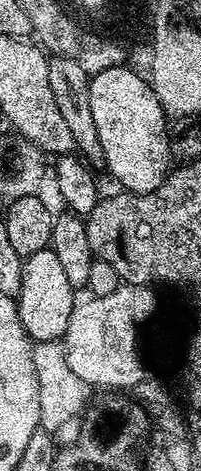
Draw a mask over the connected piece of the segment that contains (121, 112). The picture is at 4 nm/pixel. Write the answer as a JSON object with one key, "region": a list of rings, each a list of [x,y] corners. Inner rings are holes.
{"region":[[[126,64],[113,66],[91,77],[90,95],[92,96],[92,117],[96,120],[96,132],[100,132],[100,144],[104,148],[104,156],[106,157],[104,163],[105,169],[120,183],[123,191],[131,194],[147,194],[156,188],[160,188],[160,184],[165,180],[168,171],[171,169],[172,161],[170,162],[170,158],[172,159],[172,142],[168,137],[168,131],[166,129],[166,117],[154,95],[154,87],[150,85],[149,81],[147,81],[143,75],[141,78],[136,71],[129,70],[128,67],[129,65]]]}

